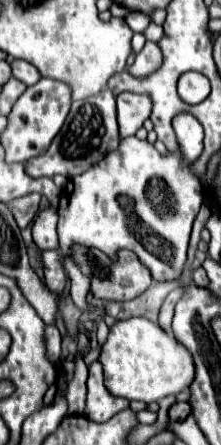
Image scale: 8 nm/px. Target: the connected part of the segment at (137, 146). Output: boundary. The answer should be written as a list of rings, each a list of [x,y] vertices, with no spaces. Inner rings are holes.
[[[181,112],[177,114],[177,118],[173,118],[173,130],[179,140],[177,154],[161,156],[151,142],[129,136],[121,140],[121,146],[107,154],[97,166],[91,166],[87,172],[69,178],[59,200],[57,232],[63,256],[69,256],[73,246],[85,246],[97,248],[113,260],[117,258],[115,254],[121,248],[127,248],[133,250],[139,260],[151,270],[153,280],[171,280],[181,274],[187,258],[191,226],[199,212],[199,206],[203,204],[201,182],[189,170],[189,164],[201,156],[203,128],[195,116]],[[129,204],[133,204],[131,208],[135,218],[163,238],[167,252],[153,254],[133,236],[133,218],[125,210],[125,206]]]

